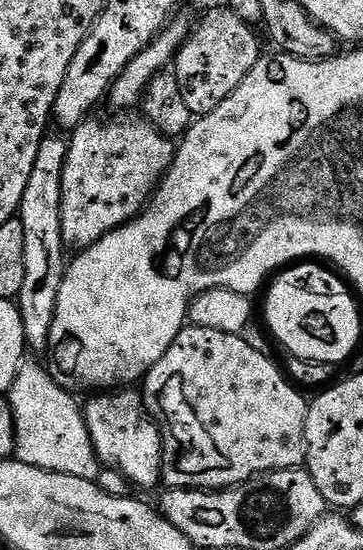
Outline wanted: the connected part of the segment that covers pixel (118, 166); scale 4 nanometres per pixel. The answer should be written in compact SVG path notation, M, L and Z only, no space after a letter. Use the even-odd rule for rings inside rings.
M138 113L115 115L115 119L87 119L68 139L60 217L62 241L74 253L96 245L100 237L139 215L174 160L175 140L161 135L145 117Z

